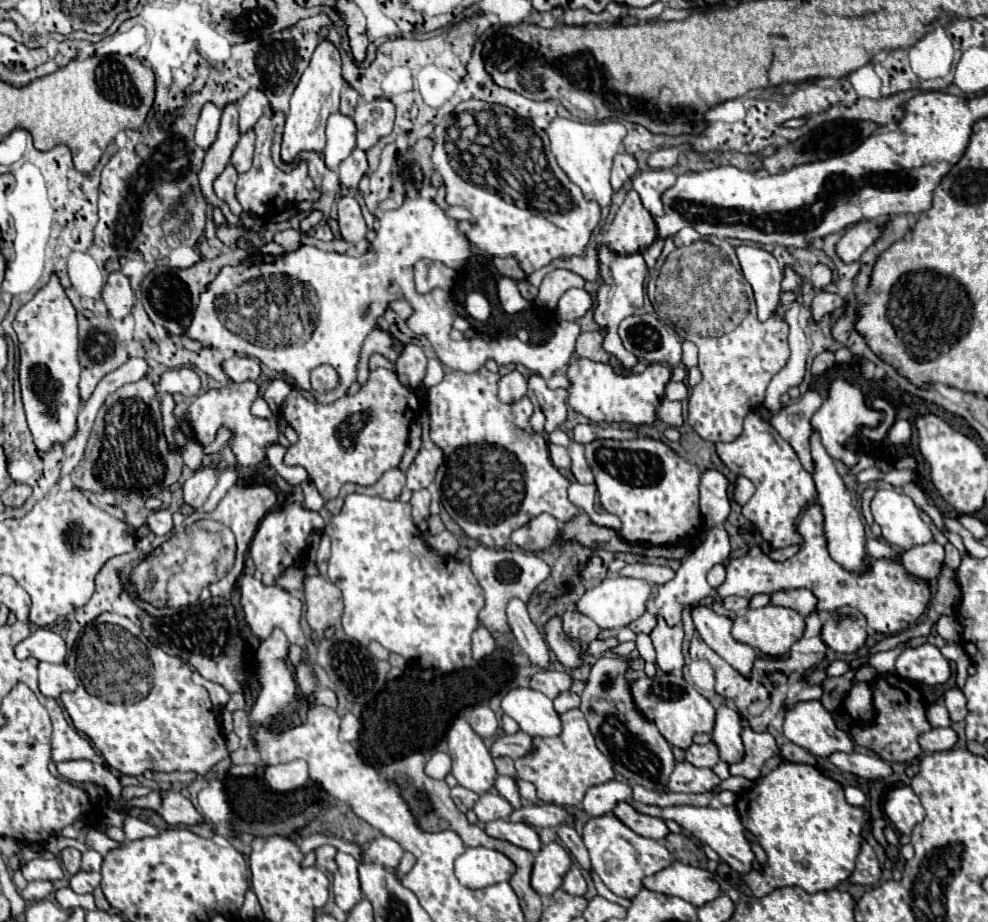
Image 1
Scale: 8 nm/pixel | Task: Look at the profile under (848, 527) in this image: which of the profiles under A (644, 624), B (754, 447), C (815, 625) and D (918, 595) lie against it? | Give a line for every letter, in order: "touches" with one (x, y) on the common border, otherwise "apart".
A: apart
B: touches (814, 486)
C: apart
D: touches (829, 552)

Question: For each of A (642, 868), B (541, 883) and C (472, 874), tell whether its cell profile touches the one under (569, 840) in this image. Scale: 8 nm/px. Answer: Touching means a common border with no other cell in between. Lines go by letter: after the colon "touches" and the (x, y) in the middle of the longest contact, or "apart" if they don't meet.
A: touches (587, 850)
B: touches (568, 851)
C: apart

